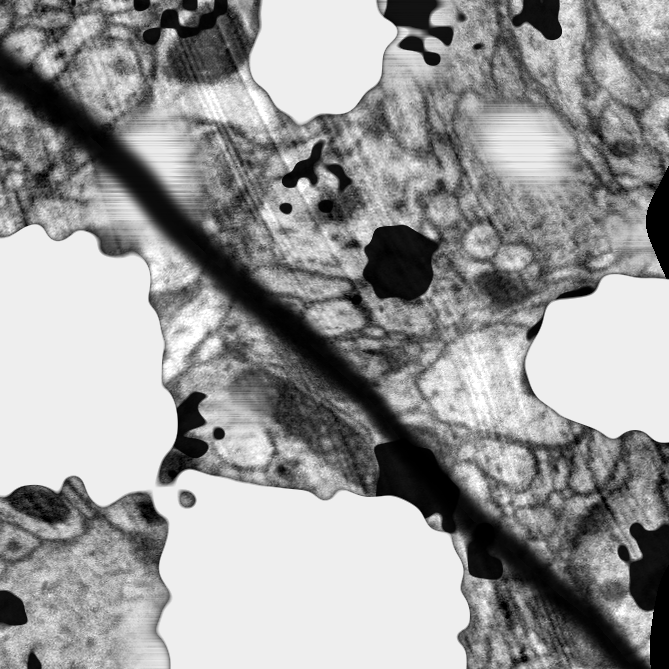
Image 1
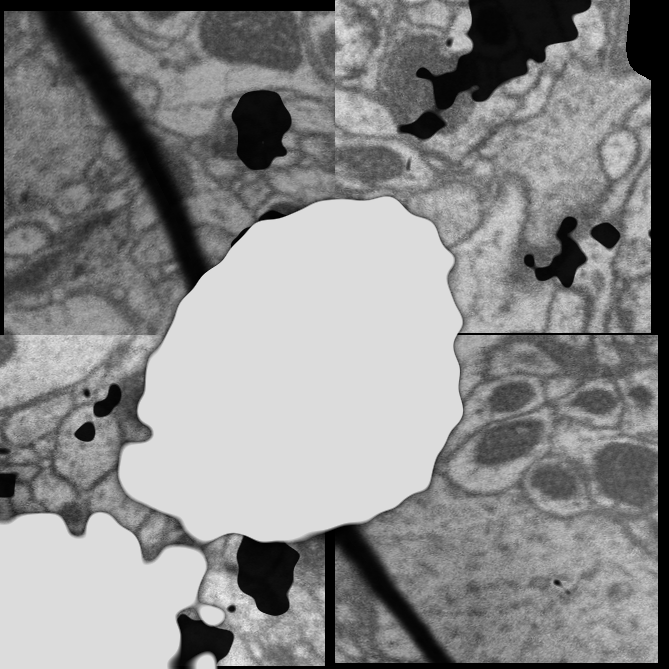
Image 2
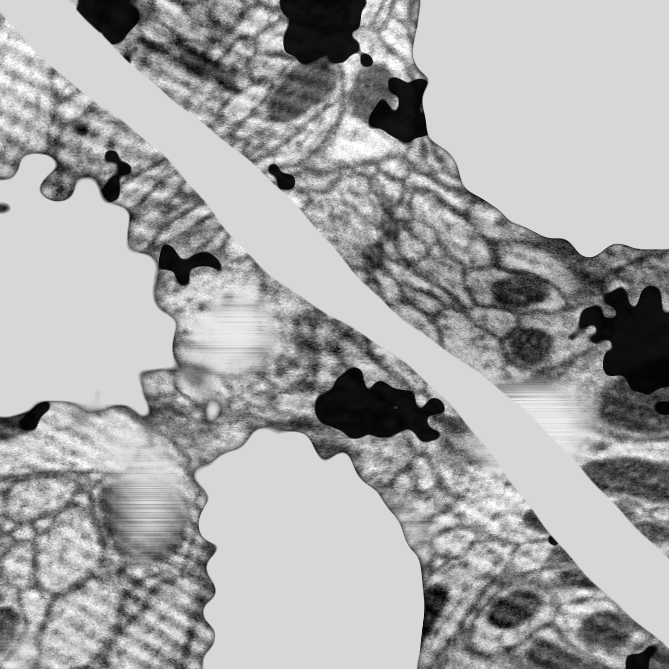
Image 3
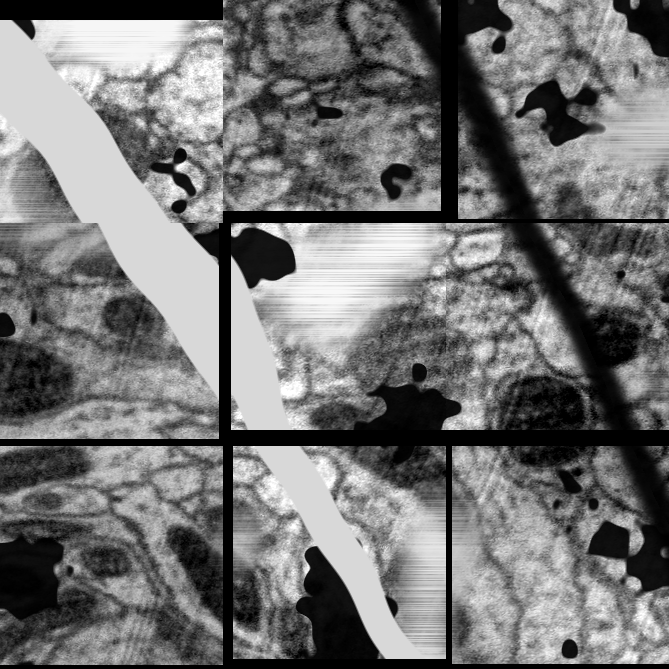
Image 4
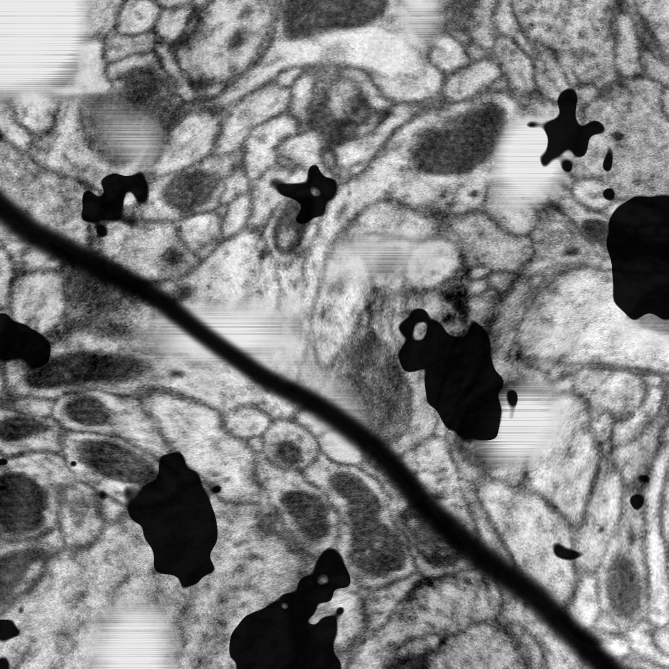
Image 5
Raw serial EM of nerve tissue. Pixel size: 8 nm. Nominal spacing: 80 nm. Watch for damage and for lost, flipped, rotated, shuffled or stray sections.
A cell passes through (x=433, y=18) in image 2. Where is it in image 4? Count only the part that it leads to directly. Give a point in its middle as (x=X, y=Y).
(x=131, y=96)

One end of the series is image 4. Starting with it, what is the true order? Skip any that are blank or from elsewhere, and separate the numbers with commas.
4, 3, 1, 5, 2

